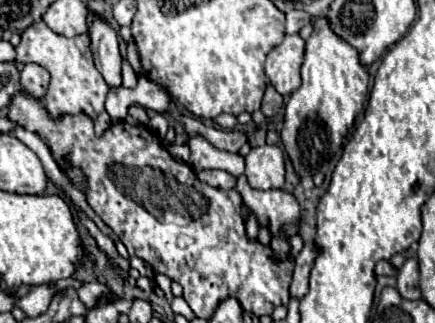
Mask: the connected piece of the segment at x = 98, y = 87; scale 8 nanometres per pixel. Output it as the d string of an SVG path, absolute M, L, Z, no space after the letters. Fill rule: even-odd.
M44 21L34 23L22 33L20 43L16 45L16 61L18 63L38 63L50 73L50 87L44 97L46 111L52 119L60 119L64 115L88 115L90 119L98 119L104 111L104 101L108 95L108 85L102 75L94 67L92 47L90 47L90 29L72 39L54 33Z

